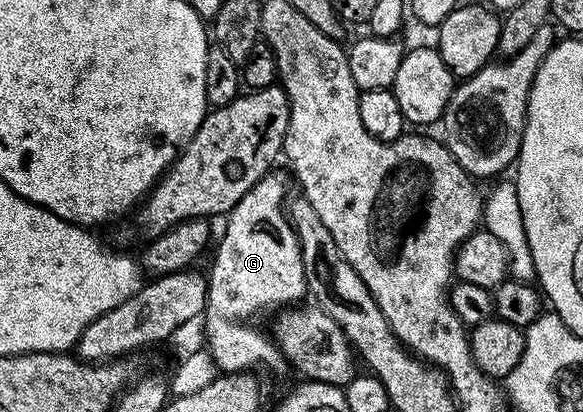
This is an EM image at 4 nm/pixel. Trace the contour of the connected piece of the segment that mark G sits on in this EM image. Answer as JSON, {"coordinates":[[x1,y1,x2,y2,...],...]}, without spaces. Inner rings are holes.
{"coordinates":[[272,169,267,172,241,201,226,216,227,228,223,236,218,236,217,246,214,248,215,260,211,263,211,275,206,276,207,280,207,343,206,350,210,351,216,368,223,373,251,373,255,367,268,367,275,371,279,366,284,366,285,360,279,346,275,344,274,338,263,331,258,331,253,324,247,323,254,315,262,311,274,312,276,309,286,309,298,304,302,295,308,294,307,278,303,268,303,258,299,248,299,239,295,235,295,228,291,226,289,211,285,204,288,202,287,179,279,169]]}

